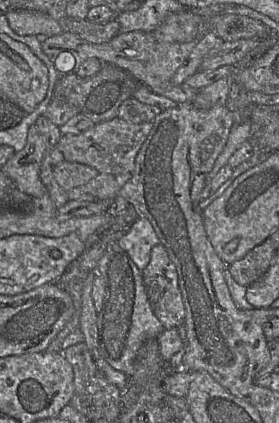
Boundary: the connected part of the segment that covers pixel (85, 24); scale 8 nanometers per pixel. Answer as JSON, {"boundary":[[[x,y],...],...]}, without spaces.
{"boundary":[[[65,18],[63,23],[65,30],[93,44],[109,42],[121,33],[120,24],[116,19],[106,23],[93,23],[87,19]]]}

